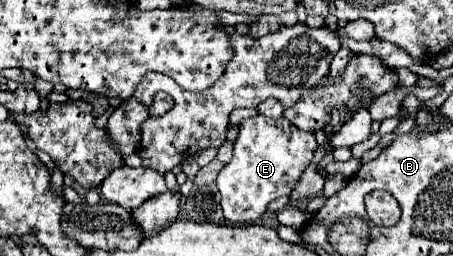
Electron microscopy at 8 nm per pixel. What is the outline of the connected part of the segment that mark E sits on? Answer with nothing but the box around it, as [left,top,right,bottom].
[217,114,315,224]

